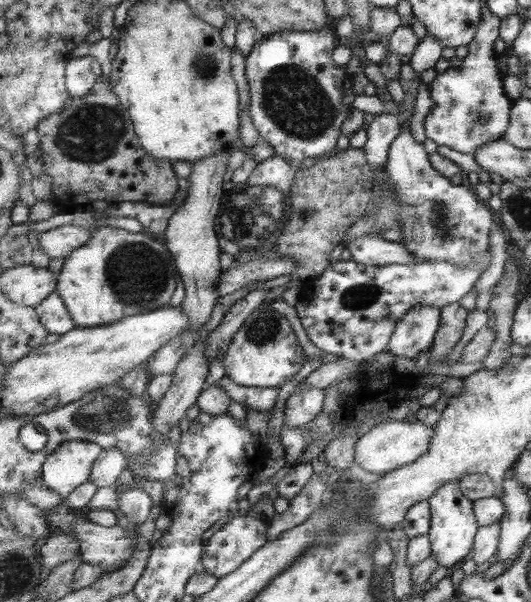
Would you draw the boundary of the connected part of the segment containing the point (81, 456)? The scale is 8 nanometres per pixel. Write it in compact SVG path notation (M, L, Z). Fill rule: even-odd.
M81 440L65 442L48 458L43 479L51 489L68 498L92 479L92 470L105 451L98 443Z

